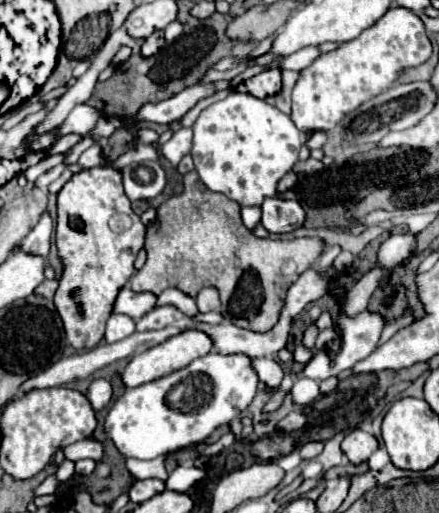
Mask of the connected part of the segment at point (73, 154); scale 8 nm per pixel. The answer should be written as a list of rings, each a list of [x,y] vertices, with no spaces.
[[[85,137],[82,139],[80,143],[77,143],[74,145],[74,147],[70,148],[66,152],[66,157],[65,157],[65,164],[67,165],[72,165],[72,164],[77,164],[78,159],[80,155],[90,147],[90,145],[93,145],[96,141],[93,140],[92,138]]]

